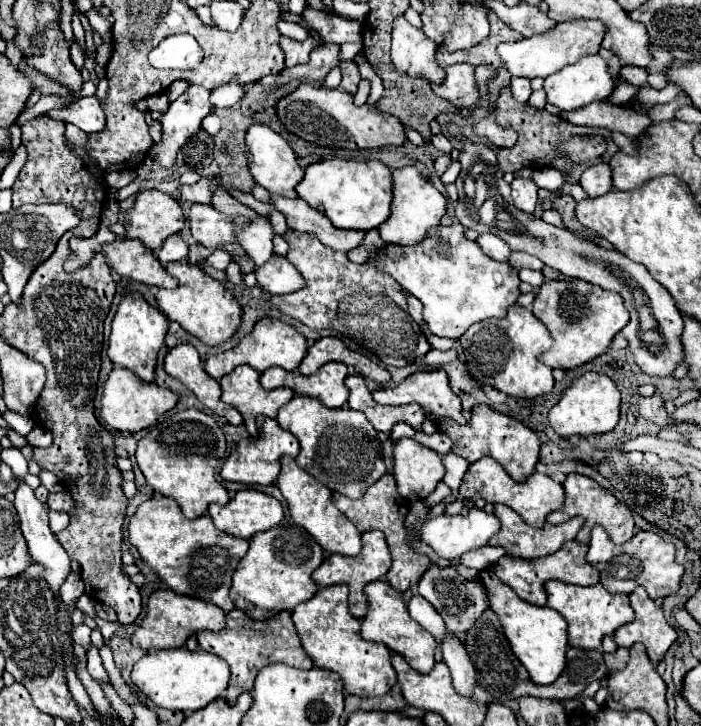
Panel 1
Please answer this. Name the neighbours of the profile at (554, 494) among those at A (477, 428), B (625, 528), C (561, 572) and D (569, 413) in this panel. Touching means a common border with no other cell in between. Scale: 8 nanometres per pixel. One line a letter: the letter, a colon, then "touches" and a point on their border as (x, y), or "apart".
A: touches (503, 468)
B: touches (558, 507)
C: apart
D: apart

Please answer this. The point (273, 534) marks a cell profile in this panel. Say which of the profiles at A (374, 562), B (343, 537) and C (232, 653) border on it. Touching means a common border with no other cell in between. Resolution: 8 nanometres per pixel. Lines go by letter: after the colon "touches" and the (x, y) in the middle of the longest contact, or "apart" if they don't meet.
A: touches (315, 570)
B: touches (311, 535)
C: touches (273, 615)

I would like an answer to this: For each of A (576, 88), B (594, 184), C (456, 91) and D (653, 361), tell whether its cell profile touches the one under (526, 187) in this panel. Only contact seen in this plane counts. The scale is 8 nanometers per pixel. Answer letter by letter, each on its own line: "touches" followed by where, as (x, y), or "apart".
A: apart
B: apart
C: apart
D: touches (513, 202)

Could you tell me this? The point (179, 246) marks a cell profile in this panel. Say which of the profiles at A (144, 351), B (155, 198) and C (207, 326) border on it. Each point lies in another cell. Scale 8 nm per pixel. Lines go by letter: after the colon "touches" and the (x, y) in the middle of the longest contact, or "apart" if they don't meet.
A: apart
B: touches (165, 239)
C: touches (175, 261)

